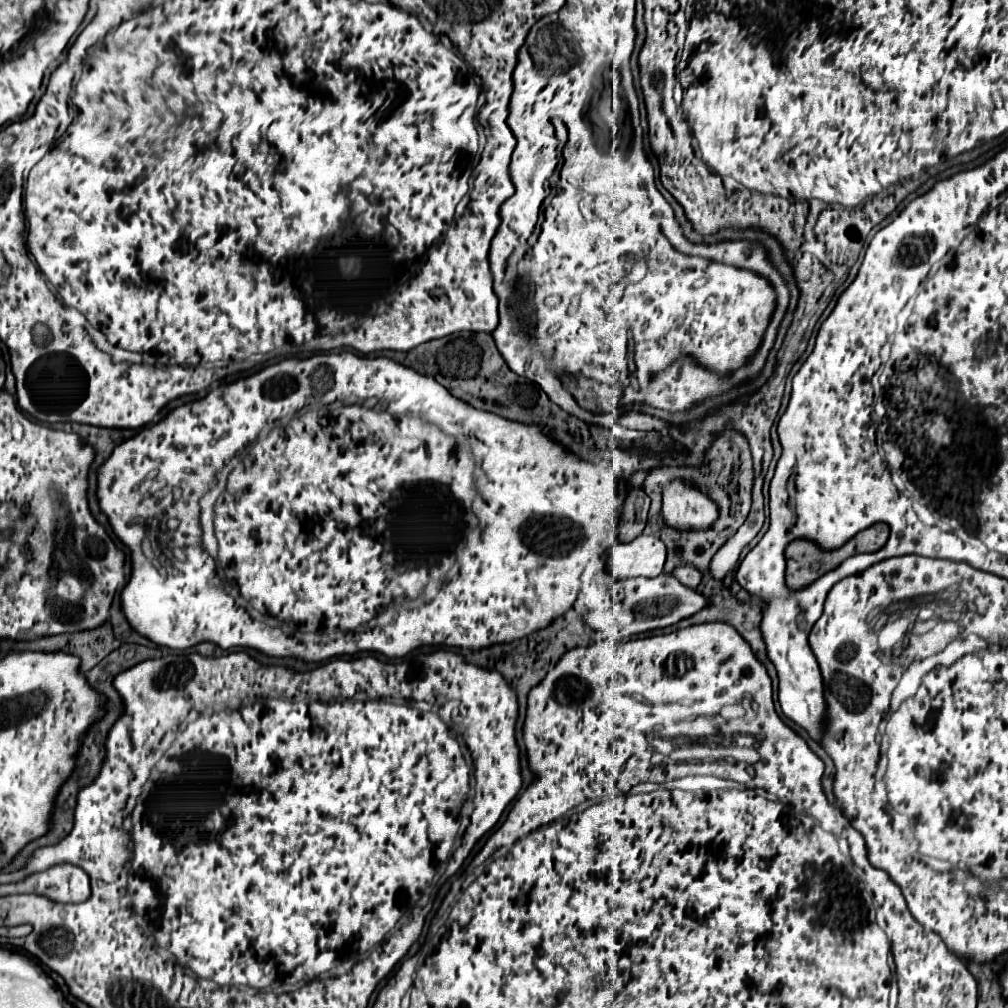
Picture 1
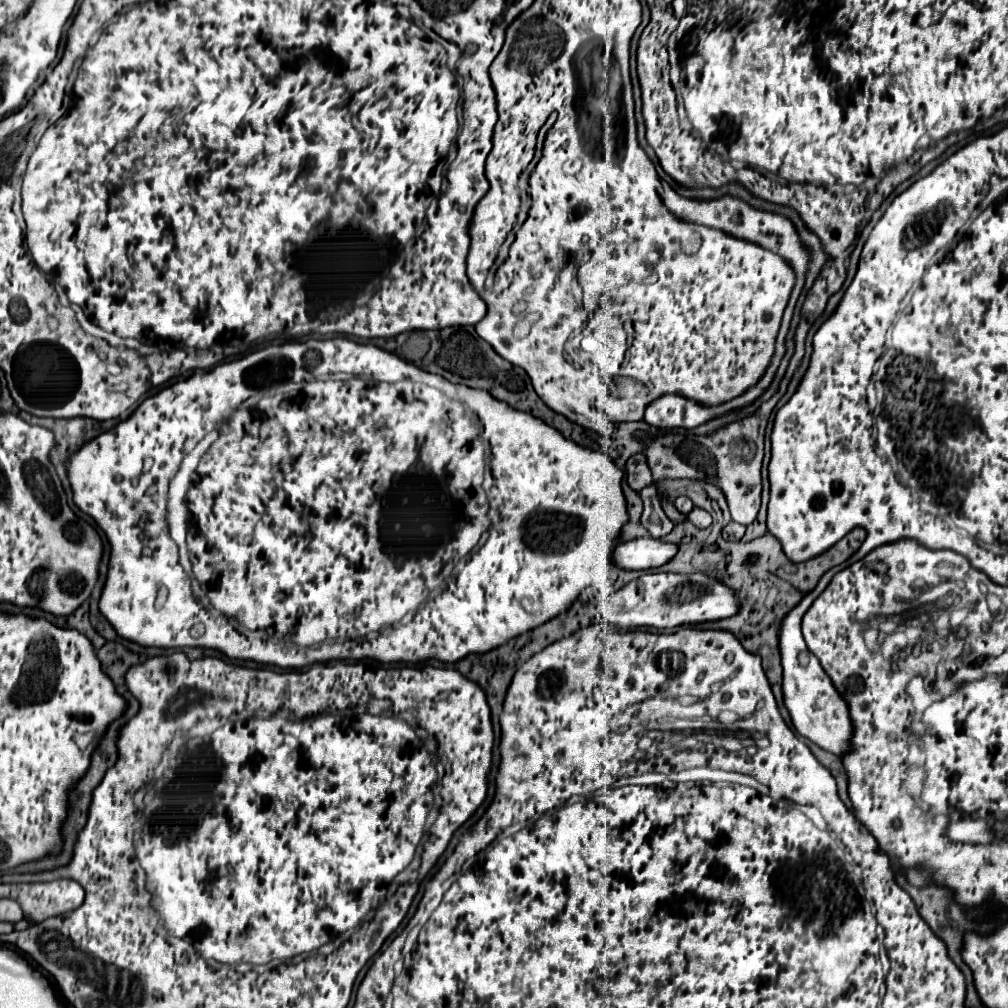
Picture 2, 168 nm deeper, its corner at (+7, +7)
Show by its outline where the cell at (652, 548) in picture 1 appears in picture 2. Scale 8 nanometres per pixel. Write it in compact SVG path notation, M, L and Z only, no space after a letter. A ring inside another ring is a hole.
M640 538L618 544L614 550L614 562L624 570L650 570L670 562L676 552L678 544L668 544L656 538Z

